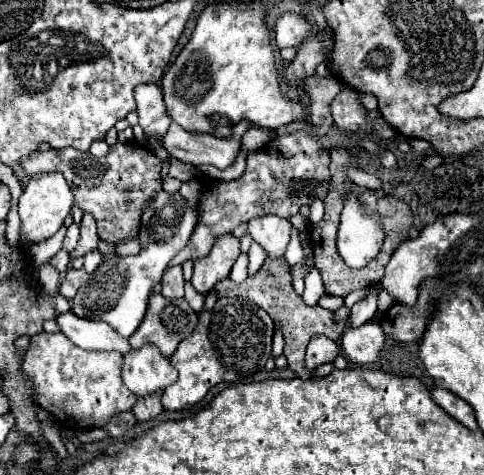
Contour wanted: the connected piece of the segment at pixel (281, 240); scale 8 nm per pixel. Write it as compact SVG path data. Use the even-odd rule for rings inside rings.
M270 214L270 216L252 218L248 222L248 232L262 246L266 256L278 258L278 256L282 256L286 252L286 246L290 242L292 224L286 218Z

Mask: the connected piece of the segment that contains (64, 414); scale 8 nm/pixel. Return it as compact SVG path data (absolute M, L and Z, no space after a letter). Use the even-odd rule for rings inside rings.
M42 332L30 338L22 370L34 382L36 402L40 408L66 420L66 426L76 428L102 428L114 414L128 412L136 404L134 396L120 378L122 354L118 352L96 352L82 350L62 332L48 334Z

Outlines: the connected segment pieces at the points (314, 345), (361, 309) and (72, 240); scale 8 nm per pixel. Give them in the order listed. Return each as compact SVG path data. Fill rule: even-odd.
M314 336L306 348L306 368L312 372L316 366L334 362L334 358L340 354L340 348L334 340L326 336Z
M370 286L368 292L366 292L366 296L362 300L358 300L350 308L350 324L358 326L358 324L368 322L370 318L376 316L376 310L378 310L378 288Z
M72 224L72 226L68 228L68 232L66 232L66 236L64 236L64 242L62 242L62 248L64 248L66 252L72 252L72 250L76 248L76 244L78 244L78 232L80 232L80 228L78 228L76 224Z

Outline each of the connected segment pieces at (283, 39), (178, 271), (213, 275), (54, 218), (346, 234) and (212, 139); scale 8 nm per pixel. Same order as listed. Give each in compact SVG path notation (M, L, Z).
M286 12L276 22L276 44L278 48L296 48L304 38L310 36L312 26L304 20L304 16Z
M170 266L162 276L162 296L176 300L184 296L184 276L182 266Z
M232 234L220 236L214 242L210 254L194 262L194 274L190 282L196 288L196 292L208 294L216 286L216 282L228 278L238 256L240 256L238 238Z
M52 172L52 174L32 176L28 180L22 196L18 198L18 214L22 220L20 242L26 246L26 244L36 244L36 242L52 238L64 224L64 218L70 214L72 204L74 204L74 194L62 174Z
M344 194L344 210L338 226L338 250L350 268L366 266L380 252L384 242L382 218L366 214L354 194Z
M172 122L168 132L158 138L158 144L164 146L168 150L168 154L178 158L180 162L188 162L194 166L212 164L212 166L224 170L234 162L234 158L240 150L240 138L248 128L250 128L250 124L238 122L234 126L232 138L220 140L212 134L186 132L182 126Z

